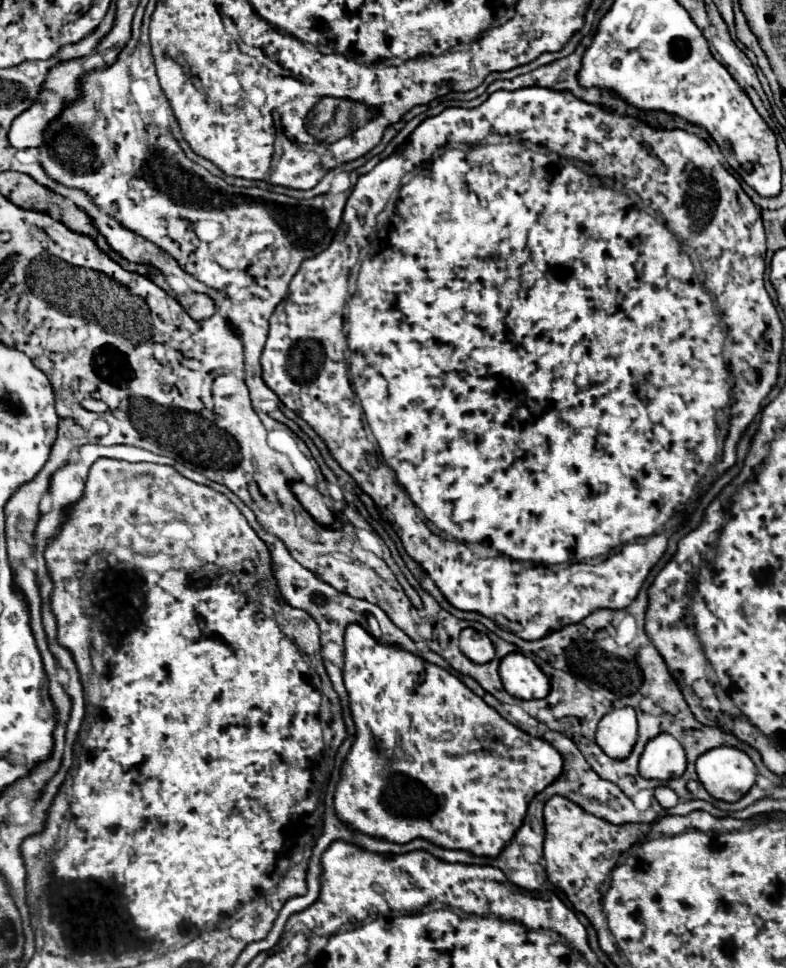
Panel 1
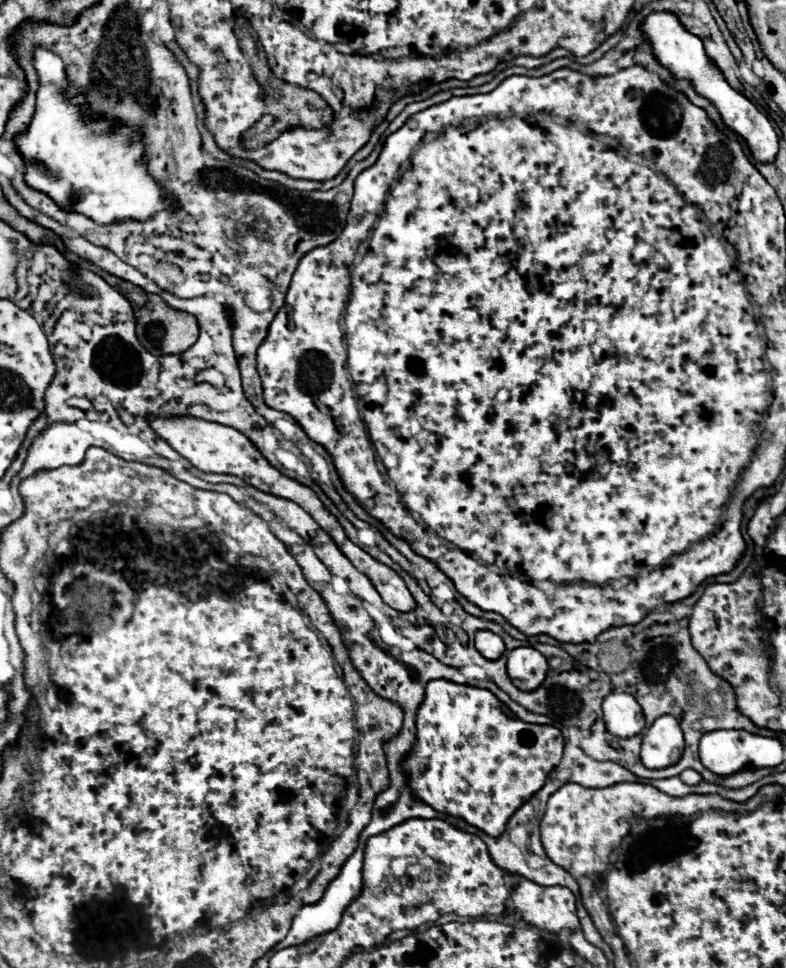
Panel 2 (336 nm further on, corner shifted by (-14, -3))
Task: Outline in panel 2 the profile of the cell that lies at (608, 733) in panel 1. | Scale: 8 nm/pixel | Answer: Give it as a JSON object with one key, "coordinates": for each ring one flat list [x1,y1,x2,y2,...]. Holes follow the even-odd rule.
{"coordinates":[[608,693,602,701,606,729,616,737,634,737,644,729,644,715,638,701,628,693]]}

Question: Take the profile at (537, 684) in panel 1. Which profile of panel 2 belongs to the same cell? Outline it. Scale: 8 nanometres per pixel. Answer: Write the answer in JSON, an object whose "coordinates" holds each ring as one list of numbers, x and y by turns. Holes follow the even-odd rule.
{"coordinates":[[518,647,508,655,508,677,522,691,532,691,540,687,546,673,546,657,534,647]]}

